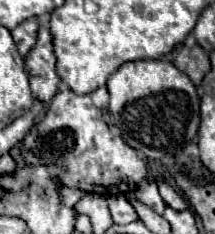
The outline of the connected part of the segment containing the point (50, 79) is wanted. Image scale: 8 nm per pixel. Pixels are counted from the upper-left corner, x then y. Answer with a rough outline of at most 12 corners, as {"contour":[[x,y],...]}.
{"contour":[[49,28],[25,56],[33,96],[51,104],[61,84]]}

